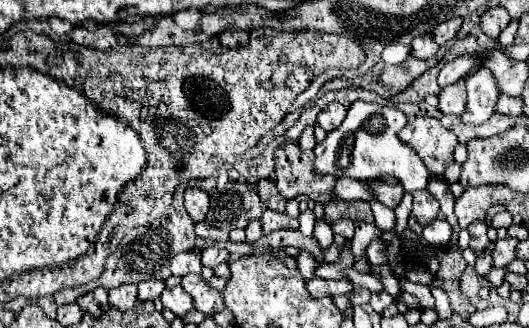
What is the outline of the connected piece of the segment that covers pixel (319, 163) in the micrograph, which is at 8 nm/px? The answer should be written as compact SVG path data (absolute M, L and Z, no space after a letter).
M353 102L343 124L327 134L327 138L315 146L315 168L321 174L333 174L337 178L351 176L355 180L365 178L381 178L395 176L405 192L415 192L427 188L435 172L431 172L419 154L407 146L397 134L405 128L407 116L389 106L369 104L369 102Z

